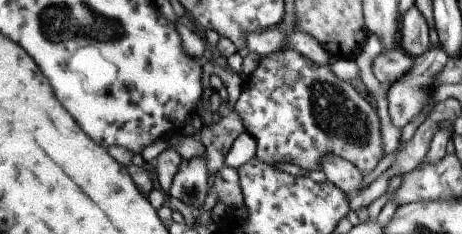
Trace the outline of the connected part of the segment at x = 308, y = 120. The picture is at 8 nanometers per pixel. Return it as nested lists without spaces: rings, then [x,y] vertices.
[[[290,48],[262,56],[255,71],[244,81],[244,89],[236,109],[243,117],[246,130],[256,138],[256,156],[267,164],[289,162],[307,172],[317,171],[322,170],[324,157],[334,154],[355,164],[365,175],[373,172],[381,158],[386,155],[378,110],[357,92],[357,88],[341,80],[332,69],[331,63],[317,64]]]

